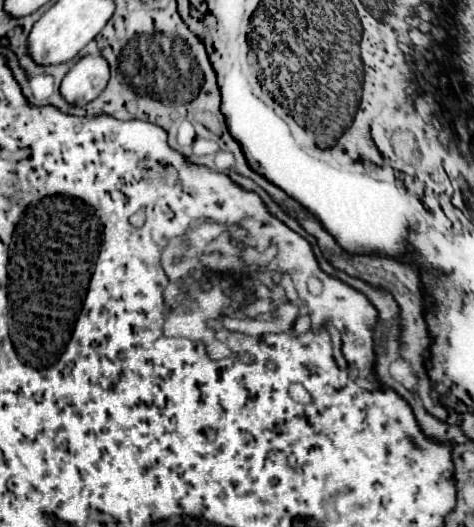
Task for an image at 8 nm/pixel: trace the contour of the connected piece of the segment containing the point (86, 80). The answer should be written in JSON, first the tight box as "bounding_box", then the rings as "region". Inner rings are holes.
{"bounding_box":[61,56,109,106],"region":[[[83,56],[63,78],[61,94],[67,102],[85,106],[103,92],[109,76],[109,64],[103,56]]]}

